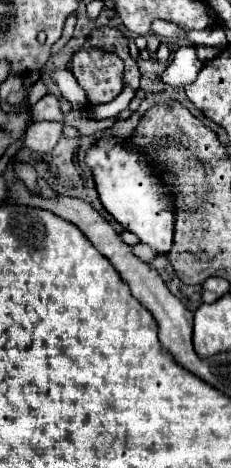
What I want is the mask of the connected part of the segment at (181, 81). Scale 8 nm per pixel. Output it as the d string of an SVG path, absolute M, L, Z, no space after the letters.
M194 45L180 47L174 53L172 65L166 67L166 71L160 75L160 79L172 87L184 87L196 79L200 67L202 67L202 61L196 55L196 47Z

